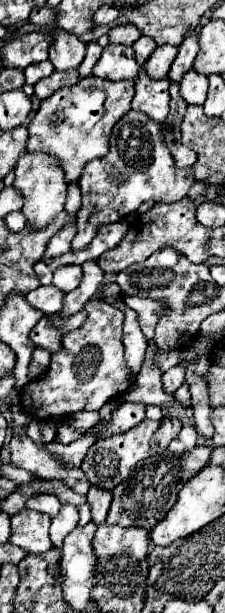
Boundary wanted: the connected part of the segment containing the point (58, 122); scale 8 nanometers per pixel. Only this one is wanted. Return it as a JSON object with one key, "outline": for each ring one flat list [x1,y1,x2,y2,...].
{"outline":[[89,76,79,80,75,86,57,90,51,98,41,102,39,110,29,122,27,150,45,152,57,158,57,164,65,172,65,180,79,180,85,164,107,154,111,128,125,112,131,110,133,94,133,82,111,82,97,76]]}

